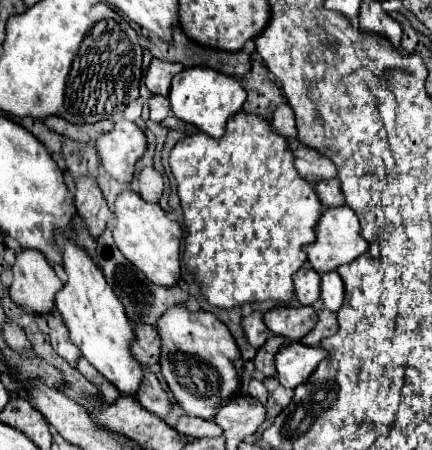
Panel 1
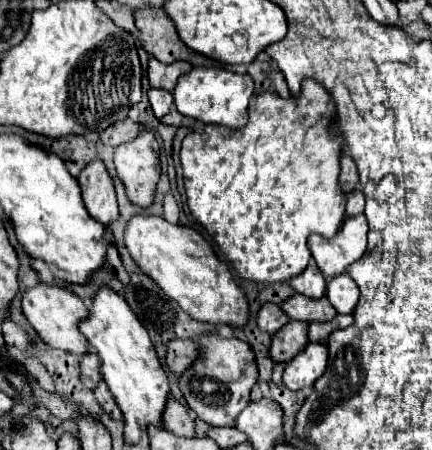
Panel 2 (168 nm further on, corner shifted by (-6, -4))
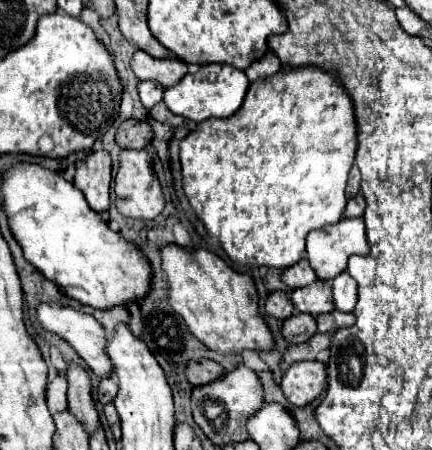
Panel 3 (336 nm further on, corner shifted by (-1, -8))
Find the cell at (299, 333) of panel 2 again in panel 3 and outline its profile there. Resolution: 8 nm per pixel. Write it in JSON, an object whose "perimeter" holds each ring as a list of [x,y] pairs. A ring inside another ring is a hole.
{"perimeter":[[[293,314],[283,322],[283,336],[289,344],[307,342],[317,330],[317,322],[309,314]]]}

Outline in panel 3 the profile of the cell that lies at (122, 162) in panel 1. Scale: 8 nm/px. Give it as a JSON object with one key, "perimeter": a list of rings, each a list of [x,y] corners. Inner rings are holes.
{"perimeter":[[[123,150],[121,152],[121,166],[115,176],[115,194],[117,194],[117,208],[127,218],[139,220],[153,220],[165,208],[165,198],[159,182],[155,182],[155,172],[151,164],[151,154],[143,150]]]}

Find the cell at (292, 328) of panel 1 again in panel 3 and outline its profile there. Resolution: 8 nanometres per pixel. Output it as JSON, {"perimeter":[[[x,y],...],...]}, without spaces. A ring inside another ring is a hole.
{"perimeter":[[[317,280],[315,284],[309,284],[307,288],[295,288],[291,294],[291,300],[295,304],[297,312],[307,312],[311,316],[319,316],[333,310],[333,298],[331,298],[331,282],[329,280]]]}

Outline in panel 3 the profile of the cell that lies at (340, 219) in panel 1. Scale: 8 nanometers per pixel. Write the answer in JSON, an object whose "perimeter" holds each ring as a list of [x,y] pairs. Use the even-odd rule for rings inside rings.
{"perimeter":[[[343,218],[341,222],[333,224],[333,226],[325,226],[321,230],[313,230],[307,236],[307,258],[309,258],[317,278],[321,278],[321,280],[331,280],[337,274],[345,272],[347,260],[353,254],[359,254],[359,256],[369,254],[369,242],[365,236],[363,218]]]}

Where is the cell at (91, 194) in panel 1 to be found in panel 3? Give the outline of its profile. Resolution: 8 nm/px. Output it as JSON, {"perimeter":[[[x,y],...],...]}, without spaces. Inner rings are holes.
{"perimeter":[[[107,150],[89,152],[85,160],[77,160],[77,174],[73,184],[85,194],[89,206],[97,212],[109,208],[111,186],[111,156]]]}

